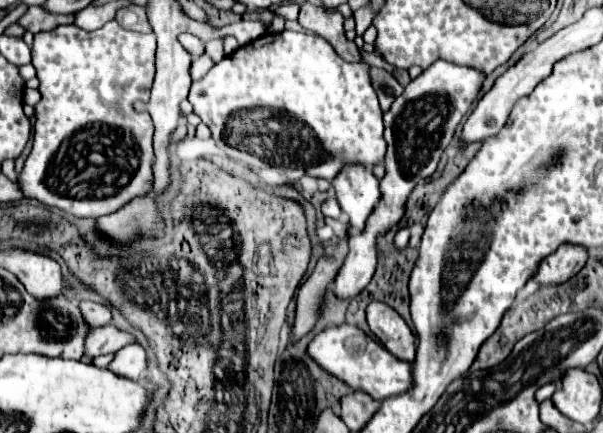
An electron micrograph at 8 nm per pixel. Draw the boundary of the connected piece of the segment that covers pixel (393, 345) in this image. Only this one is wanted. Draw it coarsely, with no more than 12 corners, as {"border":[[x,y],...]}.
{"border":[[384,301],[366,307],[370,331],[402,361],[414,361],[416,339]]}

